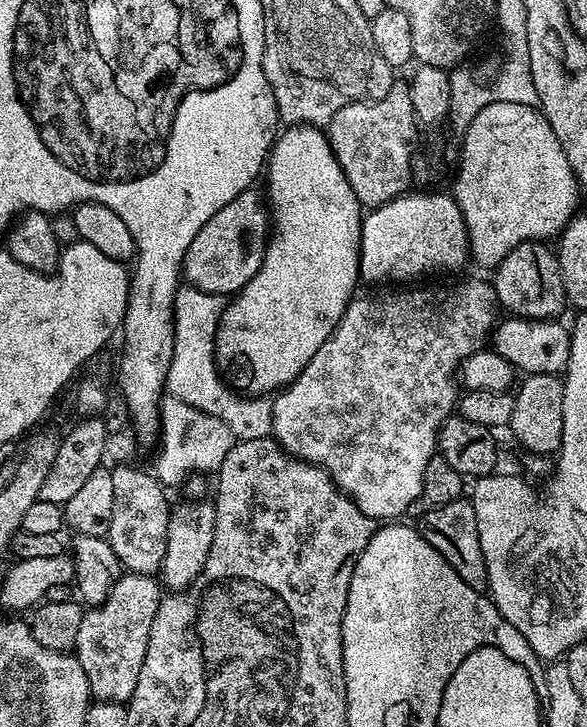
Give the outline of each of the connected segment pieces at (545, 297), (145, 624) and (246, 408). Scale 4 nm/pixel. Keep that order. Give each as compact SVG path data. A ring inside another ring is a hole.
M544 242L522 243L515 246L504 258L499 265L494 268L496 280L494 287L496 290L496 299L499 307L504 308L505 313L521 320L550 320L559 317L559 312L566 308L566 297L564 295L564 283L562 282L562 270L557 253L547 248L549 246Z
M125 571L114 582L114 586L110 590L110 594L105 598L105 601L96 607L89 607L82 618L82 626L78 626L78 638L74 655L77 662L82 666L82 670L86 670L86 682L88 683L88 691L96 700L109 700L114 704L124 704L132 699L134 694L134 686L138 686L138 674L142 674L142 662L146 658L146 646L150 642L150 626L154 622L154 614L158 610L162 599L162 588L158 583L156 576L143 576L142 574L134 574L130 571Z
M191 286L176 289L174 298L174 352L171 371L166 374L170 395L226 422L236 440L253 440L272 436L272 400L253 398L233 390L216 366L216 330L226 305L225 297L206 294ZM196 324L196 328L188 328Z

